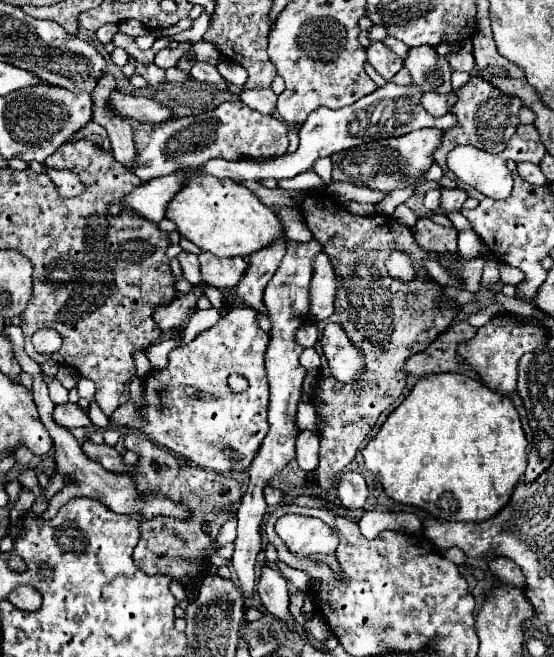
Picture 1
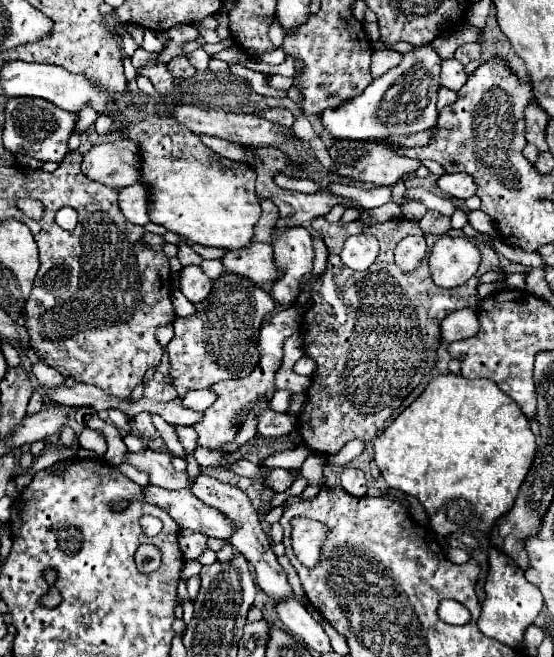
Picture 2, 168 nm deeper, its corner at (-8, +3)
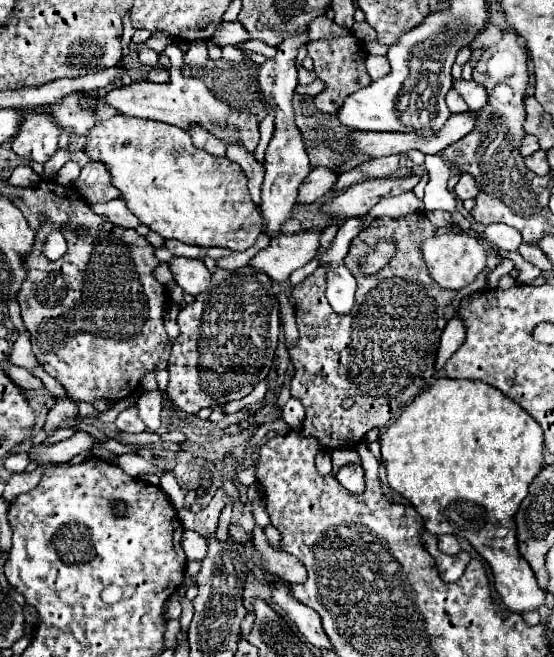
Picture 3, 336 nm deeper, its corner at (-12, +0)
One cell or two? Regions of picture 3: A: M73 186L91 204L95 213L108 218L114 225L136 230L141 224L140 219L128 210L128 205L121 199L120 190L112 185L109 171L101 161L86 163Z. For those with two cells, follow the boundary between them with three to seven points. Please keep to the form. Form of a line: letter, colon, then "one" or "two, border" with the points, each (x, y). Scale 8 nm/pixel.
A: two, border (120, 198), (117, 197), (91, 204)

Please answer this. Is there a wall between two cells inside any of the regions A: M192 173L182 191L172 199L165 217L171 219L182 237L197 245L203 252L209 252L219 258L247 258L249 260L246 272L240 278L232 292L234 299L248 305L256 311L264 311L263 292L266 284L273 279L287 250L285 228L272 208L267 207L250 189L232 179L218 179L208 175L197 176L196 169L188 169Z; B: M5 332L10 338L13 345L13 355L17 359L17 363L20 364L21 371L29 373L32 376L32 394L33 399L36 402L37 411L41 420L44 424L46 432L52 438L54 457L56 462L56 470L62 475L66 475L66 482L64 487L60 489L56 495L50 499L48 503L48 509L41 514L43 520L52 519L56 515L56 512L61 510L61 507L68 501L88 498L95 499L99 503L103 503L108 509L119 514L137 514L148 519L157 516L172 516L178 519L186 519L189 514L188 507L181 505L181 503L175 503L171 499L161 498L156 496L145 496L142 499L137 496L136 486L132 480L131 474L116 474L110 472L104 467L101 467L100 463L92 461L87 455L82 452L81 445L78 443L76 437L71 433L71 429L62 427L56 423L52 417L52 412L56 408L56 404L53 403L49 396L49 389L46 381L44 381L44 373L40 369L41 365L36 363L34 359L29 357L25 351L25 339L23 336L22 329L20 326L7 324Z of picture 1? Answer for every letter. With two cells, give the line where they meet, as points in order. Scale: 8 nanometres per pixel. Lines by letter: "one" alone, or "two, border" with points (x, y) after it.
A: two, border (285, 241), (279, 240), (270, 246), (265, 246), (251, 254), (248, 258)
B: one

